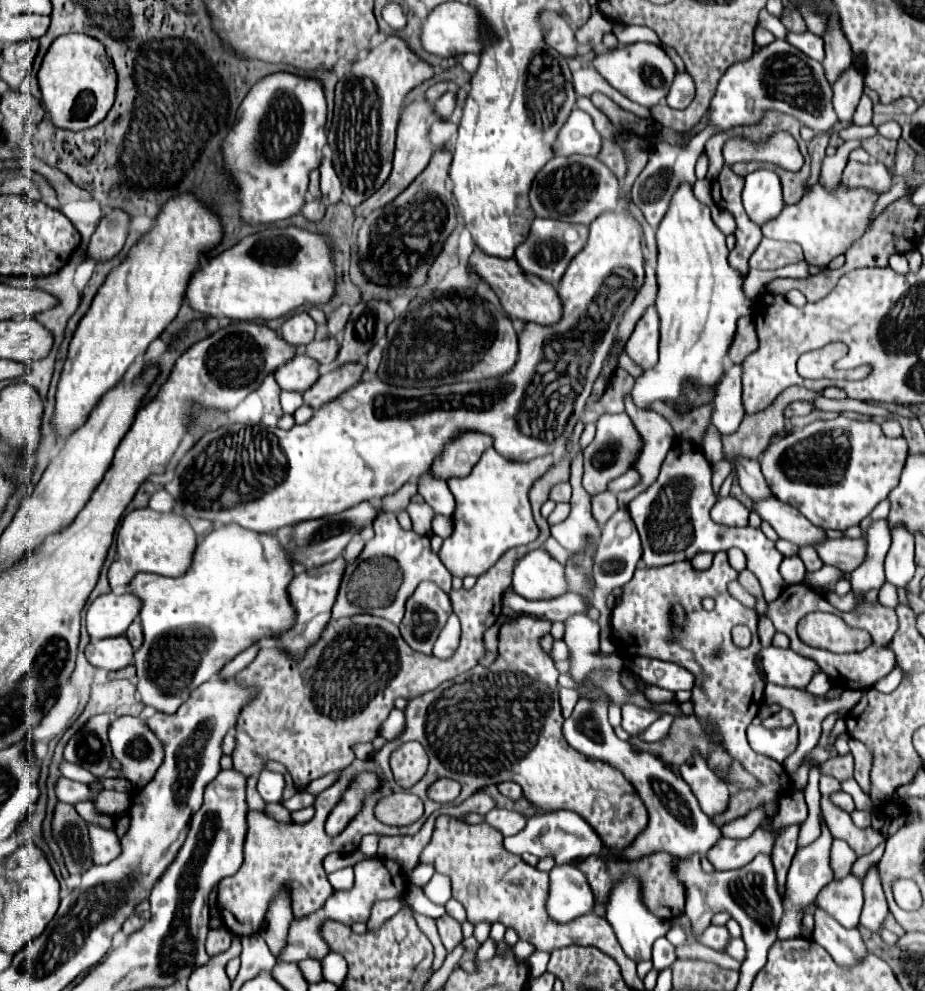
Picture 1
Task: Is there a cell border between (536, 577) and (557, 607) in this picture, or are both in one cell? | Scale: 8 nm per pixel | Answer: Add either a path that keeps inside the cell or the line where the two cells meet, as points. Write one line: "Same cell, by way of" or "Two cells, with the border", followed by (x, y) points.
Two cells, with the border (513, 590), (516, 594), (523, 596), (525, 599), (535, 601), (551, 600), (552, 598), (557, 598), (558, 596), (563, 596), (565, 593), (567, 593)

